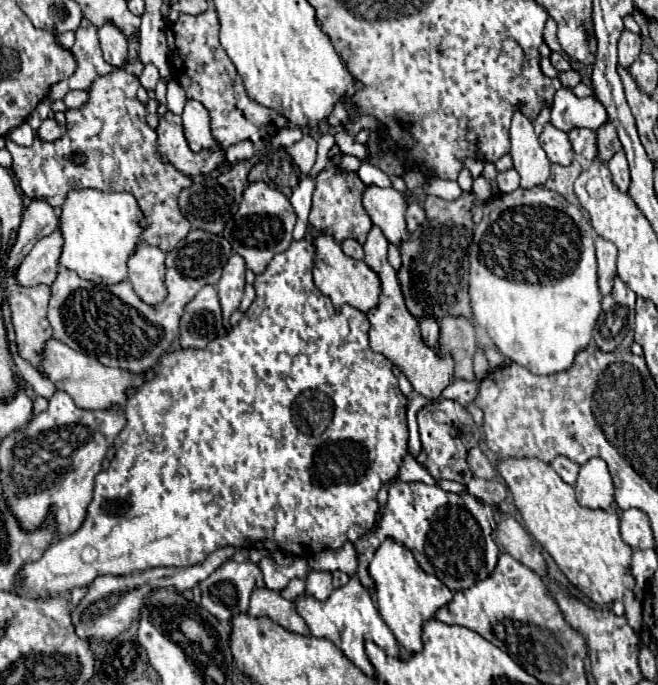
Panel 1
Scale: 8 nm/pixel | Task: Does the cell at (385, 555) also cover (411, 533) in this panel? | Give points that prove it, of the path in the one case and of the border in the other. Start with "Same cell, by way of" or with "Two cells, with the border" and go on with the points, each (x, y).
Two cells, with the border (370, 567), (370, 562), (374, 559), (376, 550), (387, 539), (399, 542), (404, 548), (408, 548), (414, 557)

